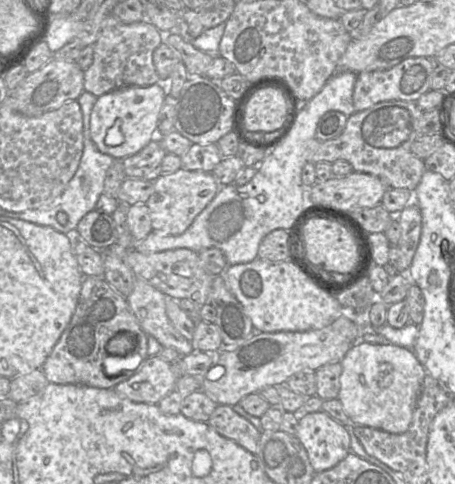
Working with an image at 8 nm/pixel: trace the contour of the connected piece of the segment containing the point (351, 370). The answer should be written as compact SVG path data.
M357 341L341 360L340 391L337 399L355 425L393 434L408 430L426 370L412 349L394 344Z

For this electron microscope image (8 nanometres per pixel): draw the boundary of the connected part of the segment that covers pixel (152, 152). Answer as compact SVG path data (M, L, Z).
M155 137L142 150L122 159L126 177L155 180L162 174L161 164L166 154Z

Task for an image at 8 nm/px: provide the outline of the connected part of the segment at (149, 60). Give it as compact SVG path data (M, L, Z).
M107 16L93 44L93 63L84 71L84 89L99 97L125 86L150 86L160 77L153 63L154 50L163 43L162 32L147 22L124 23Z

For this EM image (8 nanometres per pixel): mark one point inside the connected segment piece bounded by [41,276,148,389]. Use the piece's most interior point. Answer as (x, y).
(79, 357)

